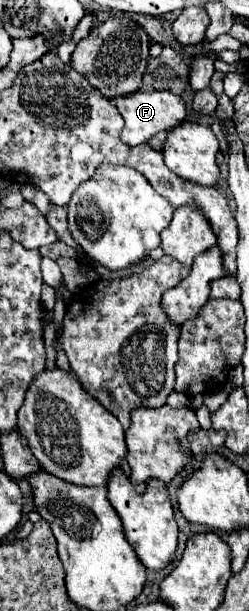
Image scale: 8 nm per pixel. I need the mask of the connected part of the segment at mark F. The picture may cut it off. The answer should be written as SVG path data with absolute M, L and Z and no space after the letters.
M139 89L131 95L121 95L113 99L115 107L119 109L119 113L125 119L125 127L121 133L121 139L127 145L141 145L147 143L153 135L157 135L159 131L167 131L171 127L175 127L177 123L181 123L187 115L185 111L185 103L181 97L173 95L171 91L157 91L157 89Z

